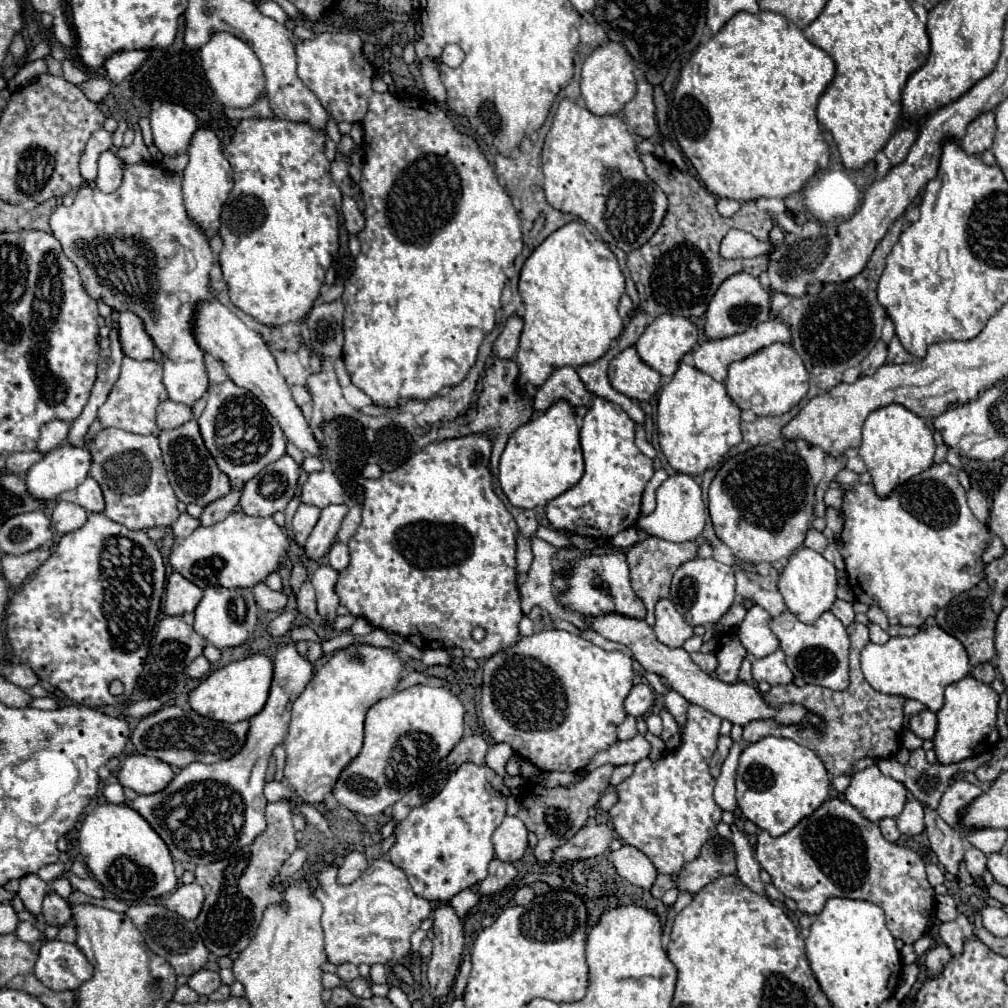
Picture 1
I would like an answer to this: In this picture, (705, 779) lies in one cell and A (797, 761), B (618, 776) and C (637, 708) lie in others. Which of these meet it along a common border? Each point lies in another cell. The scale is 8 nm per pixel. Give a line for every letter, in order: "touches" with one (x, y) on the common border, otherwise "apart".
A: apart
B: touches (624, 779)
C: apart

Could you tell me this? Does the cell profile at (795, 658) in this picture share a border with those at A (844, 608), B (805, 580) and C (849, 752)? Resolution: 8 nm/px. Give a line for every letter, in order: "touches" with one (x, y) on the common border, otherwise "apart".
A: touches (837, 618)
B: touches (803, 621)
C: touches (847, 673)

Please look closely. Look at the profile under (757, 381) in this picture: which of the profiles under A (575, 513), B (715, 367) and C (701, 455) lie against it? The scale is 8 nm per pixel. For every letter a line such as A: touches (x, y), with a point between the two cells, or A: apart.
A: apart
B: touches (750, 355)
C: touches (730, 398)

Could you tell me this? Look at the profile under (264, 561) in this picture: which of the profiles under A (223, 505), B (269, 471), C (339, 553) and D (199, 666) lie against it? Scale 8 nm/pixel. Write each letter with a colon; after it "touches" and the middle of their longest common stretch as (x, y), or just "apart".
A: touches (218, 521)
B: touches (253, 515)
C: apart
D: apart

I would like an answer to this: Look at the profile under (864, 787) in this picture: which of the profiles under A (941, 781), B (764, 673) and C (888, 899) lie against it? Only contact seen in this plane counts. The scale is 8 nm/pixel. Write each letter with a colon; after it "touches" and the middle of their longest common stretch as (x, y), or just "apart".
A: touches (901, 782)
B: apart
C: touches (858, 810)

